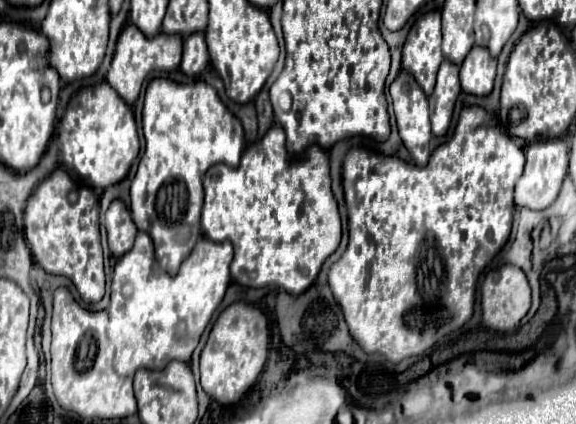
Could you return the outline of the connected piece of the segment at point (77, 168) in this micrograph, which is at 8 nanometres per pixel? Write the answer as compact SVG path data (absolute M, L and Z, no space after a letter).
M106 82L94 88L82 88L70 98L58 128L58 140L64 164L72 178L92 190L104 190L120 182L140 152L134 114L118 92L114 92L114 88Z

